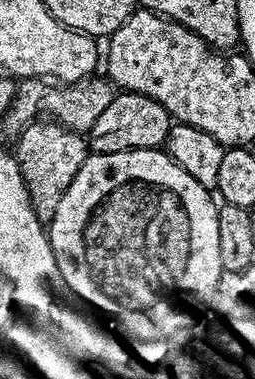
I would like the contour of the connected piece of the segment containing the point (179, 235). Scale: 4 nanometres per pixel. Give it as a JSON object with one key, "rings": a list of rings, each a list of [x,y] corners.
{"rings":[[[158,148],[145,150],[129,150],[117,154],[101,154],[100,152],[88,155],[87,160],[77,170],[77,178],[69,182],[69,190],[65,190],[65,198],[57,206],[57,214],[53,214],[49,225],[51,249],[53,258],[57,262],[60,281],[79,300],[84,300],[91,308],[104,312],[124,337],[132,336],[132,341],[160,340],[165,334],[173,334],[173,330],[181,330],[186,324],[192,323],[191,304],[202,305],[207,297],[213,294],[213,286],[217,286],[217,278],[224,272],[221,266],[221,238],[217,234],[217,214],[219,213],[216,201],[211,201],[212,193],[201,182],[195,181],[190,174],[185,174],[177,162],[168,156],[166,151]]]}

